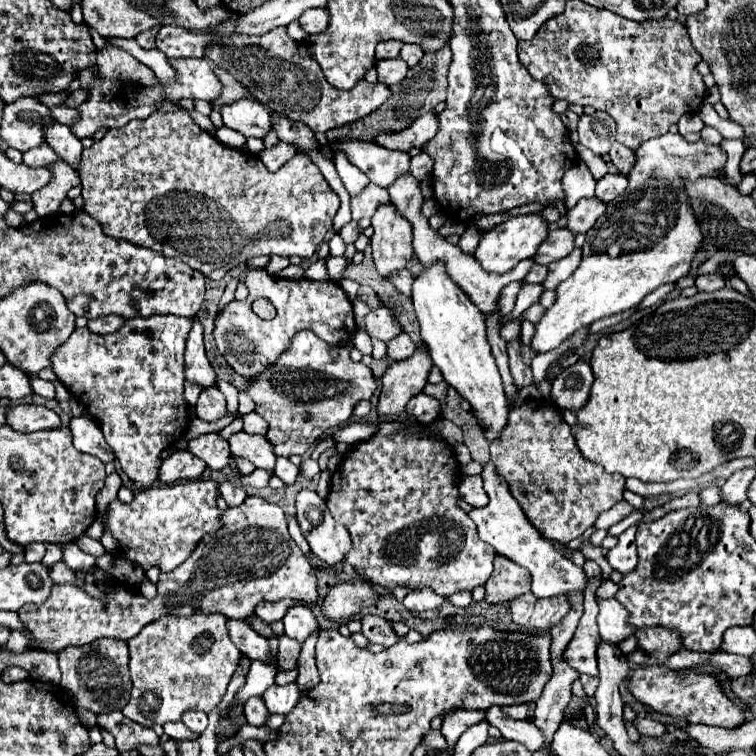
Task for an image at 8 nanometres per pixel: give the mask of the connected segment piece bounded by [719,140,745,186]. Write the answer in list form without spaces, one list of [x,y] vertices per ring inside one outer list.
[[[721,140],[721,150],[727,154],[725,162],[725,172],[731,176],[731,184],[737,186],[741,182],[741,172],[737,172],[737,164],[745,152],[745,144],[741,140]]]

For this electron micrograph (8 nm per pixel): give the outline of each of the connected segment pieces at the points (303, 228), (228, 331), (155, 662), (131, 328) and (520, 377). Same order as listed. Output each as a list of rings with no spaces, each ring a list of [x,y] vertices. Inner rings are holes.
[[[153,112],[145,120],[133,120],[133,122],[125,124],[123,128],[107,130],[101,140],[93,142],[91,148],[83,150],[79,176],[81,176],[81,186],[83,186],[81,196],[85,200],[83,210],[101,224],[101,228],[103,228],[103,232],[107,236],[129,240],[131,244],[155,250],[155,252],[163,254],[165,258],[177,258],[177,260],[189,264],[193,270],[199,270],[207,278],[213,278],[213,280],[219,280],[225,270],[231,270],[231,268],[235,268],[235,266],[239,266],[239,264],[243,264],[243,262],[247,262],[247,260],[251,260],[255,256],[263,256],[263,254],[267,254],[267,256],[277,254],[277,256],[285,256],[285,258],[289,258],[289,256],[311,258],[315,254],[315,250],[319,248],[319,244],[323,242],[327,230],[333,226],[333,216],[337,214],[337,208],[339,208],[339,196],[331,190],[331,186],[327,184],[327,180],[319,172],[319,168],[313,164],[313,160],[307,154],[297,154],[279,172],[269,172],[255,154],[223,146],[213,134],[201,130],[191,120],[191,116],[187,112],[173,112],[173,114]]]
[[[249,268],[245,276],[245,284],[249,288],[249,296],[243,302],[229,302],[223,314],[215,320],[215,342],[221,356],[227,364],[243,374],[247,380],[257,376],[265,364],[277,360],[277,356],[289,346],[289,340],[299,330],[311,330],[319,338],[329,344],[339,344],[357,332],[355,320],[351,320],[353,304],[349,302],[347,294],[335,282],[313,282],[307,278],[301,280],[285,280],[267,274],[261,268]],[[255,298],[267,298],[277,308],[277,316],[273,320],[261,320],[253,310],[251,304]]]
[[[201,612],[189,618],[163,616],[127,640],[127,646],[133,688],[123,714],[141,726],[177,722],[187,710],[211,712],[225,694],[241,658],[229,640],[225,616]]]
[[[137,316],[133,320],[125,320],[117,332],[107,336],[93,334],[87,328],[75,328],[69,340],[51,356],[53,372],[101,424],[105,440],[119,460],[121,470],[137,488],[149,488],[155,484],[157,468],[161,466],[161,452],[167,446],[177,444],[189,424],[189,404],[183,398],[183,352],[191,328],[193,318],[183,316]]]
[[[509,342],[507,344],[509,370],[511,370],[511,376],[513,376],[513,384],[515,384],[517,390],[521,390],[523,386],[527,386],[527,384],[533,382],[533,376],[531,376],[531,368],[521,362],[517,350],[519,350],[519,342]]]

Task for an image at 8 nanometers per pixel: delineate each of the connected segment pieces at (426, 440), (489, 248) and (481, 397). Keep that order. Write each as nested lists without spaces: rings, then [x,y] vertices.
[[[383,422],[375,436],[351,448],[339,470],[333,472],[327,508],[331,516],[351,534],[353,548],[345,560],[361,576],[383,588],[431,588],[445,598],[463,590],[471,592],[475,586],[485,584],[491,576],[495,550],[477,536],[477,526],[467,512],[457,506],[459,464],[451,446],[437,434],[403,436],[401,432],[405,426],[407,424]]]
[[[527,214],[527,216],[511,216],[503,224],[483,232],[481,244],[475,250],[475,258],[481,264],[483,270],[493,272],[493,274],[505,274],[509,272],[519,260],[535,256],[537,244],[545,240],[547,236],[547,222],[539,214]]]
[[[441,264],[423,270],[419,278],[415,278],[411,300],[421,326],[421,338],[429,348],[433,364],[441,370],[445,382],[449,382],[465,400],[469,400],[485,438],[493,442],[507,424],[509,410],[501,376],[485,336],[485,316],[465,296],[465,292],[457,288],[457,284],[449,282],[449,276]]]

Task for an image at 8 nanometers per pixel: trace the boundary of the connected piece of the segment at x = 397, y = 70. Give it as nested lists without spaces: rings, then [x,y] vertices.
[[[393,58],[393,60],[377,60],[377,74],[379,74],[379,82],[387,84],[387,86],[395,86],[399,84],[405,74],[407,74],[407,64],[401,58]]]

